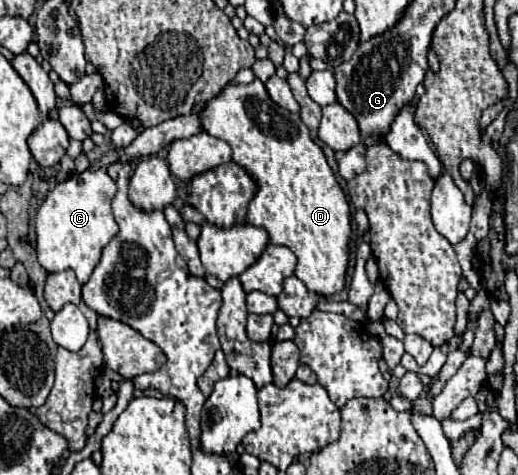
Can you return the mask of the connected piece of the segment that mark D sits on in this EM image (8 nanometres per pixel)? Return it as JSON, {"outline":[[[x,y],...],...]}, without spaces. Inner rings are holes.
{"outline":[[[256,78],[250,84],[226,84],[216,96],[206,100],[198,108],[202,130],[210,136],[222,138],[232,148],[232,160],[244,168],[256,182],[256,194],[248,204],[246,222],[252,226],[264,226],[270,242],[290,248],[298,258],[296,276],[308,286],[310,292],[330,296],[344,288],[344,276],[348,266],[348,242],[350,242],[350,206],[342,188],[338,186],[334,172],[330,170],[322,148],[310,138],[308,128],[298,114],[280,108],[268,96],[264,84]]]}

